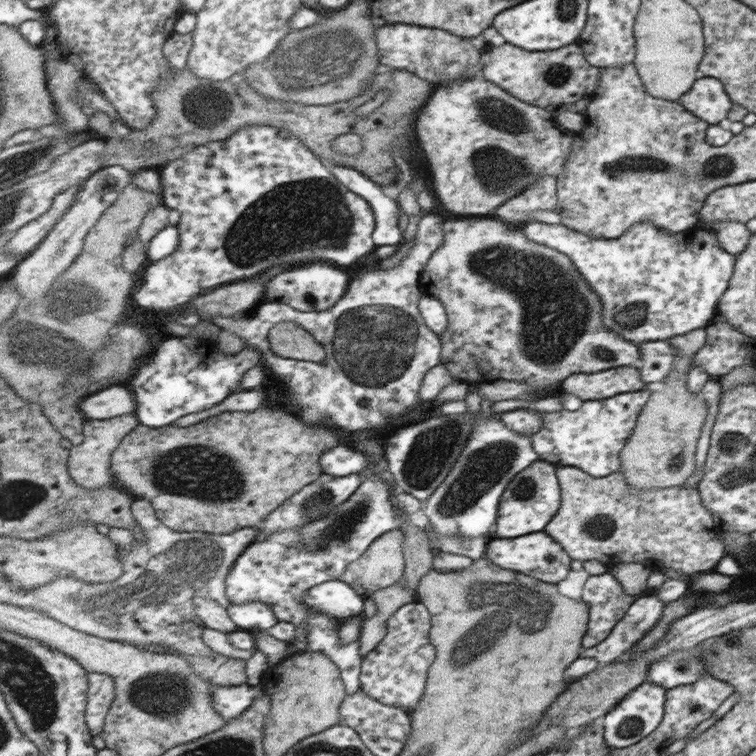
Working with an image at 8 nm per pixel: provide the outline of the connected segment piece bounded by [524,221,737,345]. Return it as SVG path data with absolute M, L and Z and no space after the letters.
M538 221L526 224L524 231L530 240L558 249L558 252L566 253L573 260L574 266L602 300L602 324L635 345L666 341L674 336L704 329L704 326L710 324L716 306L719 306L718 300L725 295L729 288L728 282L732 282L733 272L736 270L735 255L720 246L715 233L698 224L684 232L671 233L644 221L633 224L630 230L615 239L592 238L566 225Z

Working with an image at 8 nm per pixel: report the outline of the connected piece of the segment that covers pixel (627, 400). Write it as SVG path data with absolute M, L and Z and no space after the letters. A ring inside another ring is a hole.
M645 388L636 392L625 392L602 400L588 400L582 403L580 409L568 411L566 409L556 412L543 412L542 410L531 410L538 413L543 418L543 427L541 432L531 436L533 447L539 454L539 458L549 461L550 464L576 467L582 469L582 472L589 473L590 476L602 478L618 470L623 469L623 451L633 434L634 427L637 427L637 418L644 410L644 406L649 402L652 392Z

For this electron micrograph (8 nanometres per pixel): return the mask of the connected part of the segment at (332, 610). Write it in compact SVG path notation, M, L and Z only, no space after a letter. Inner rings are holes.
M340 579L318 584L307 590L303 596L303 604L337 618L340 624L363 614L364 601L365 598Z

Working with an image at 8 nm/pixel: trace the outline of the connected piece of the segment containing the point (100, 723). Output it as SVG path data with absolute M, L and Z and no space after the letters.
M90 673L87 720L94 736L102 736L116 700L117 682L111 674Z

